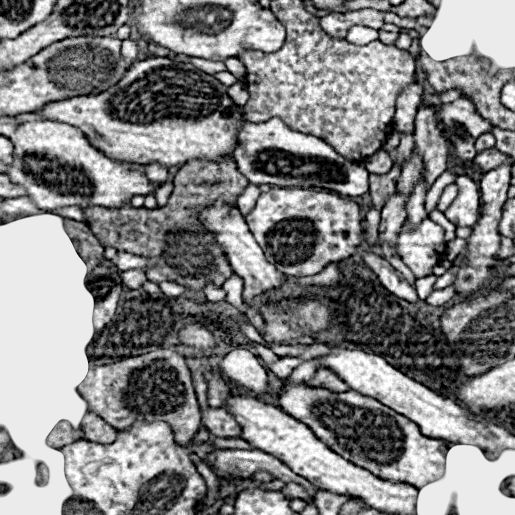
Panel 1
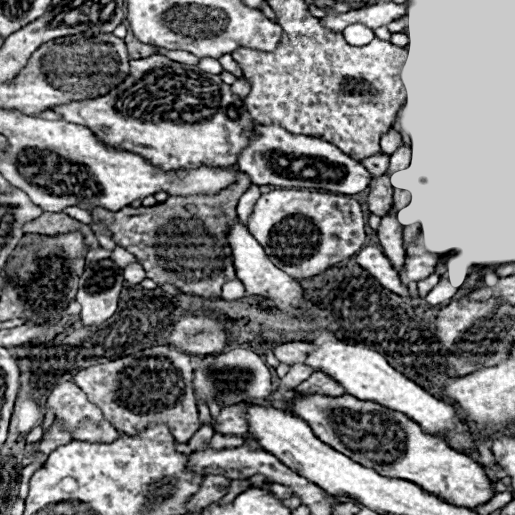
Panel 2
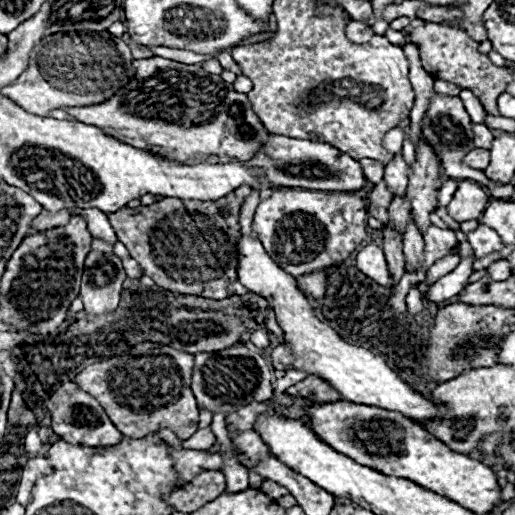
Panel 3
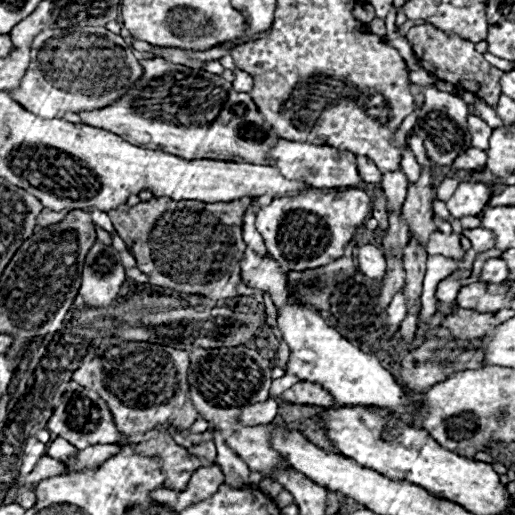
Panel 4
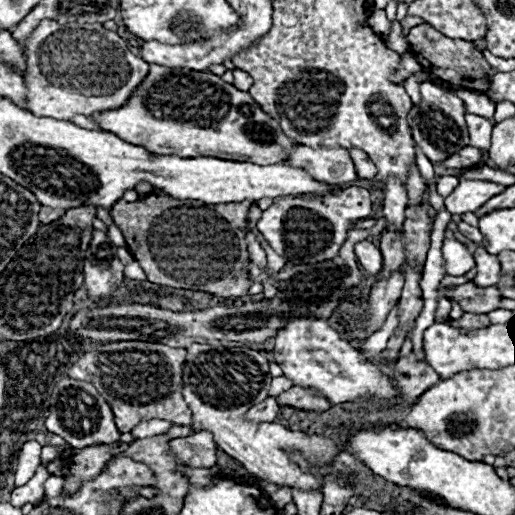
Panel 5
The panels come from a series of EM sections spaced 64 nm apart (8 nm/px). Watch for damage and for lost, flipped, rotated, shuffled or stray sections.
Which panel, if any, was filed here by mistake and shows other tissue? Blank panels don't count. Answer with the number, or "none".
none

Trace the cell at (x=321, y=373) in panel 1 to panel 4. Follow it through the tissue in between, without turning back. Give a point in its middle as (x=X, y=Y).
(x=304, y=393)

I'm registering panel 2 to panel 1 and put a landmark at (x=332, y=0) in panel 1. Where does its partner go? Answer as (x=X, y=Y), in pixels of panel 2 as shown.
(x=332, y=0)

